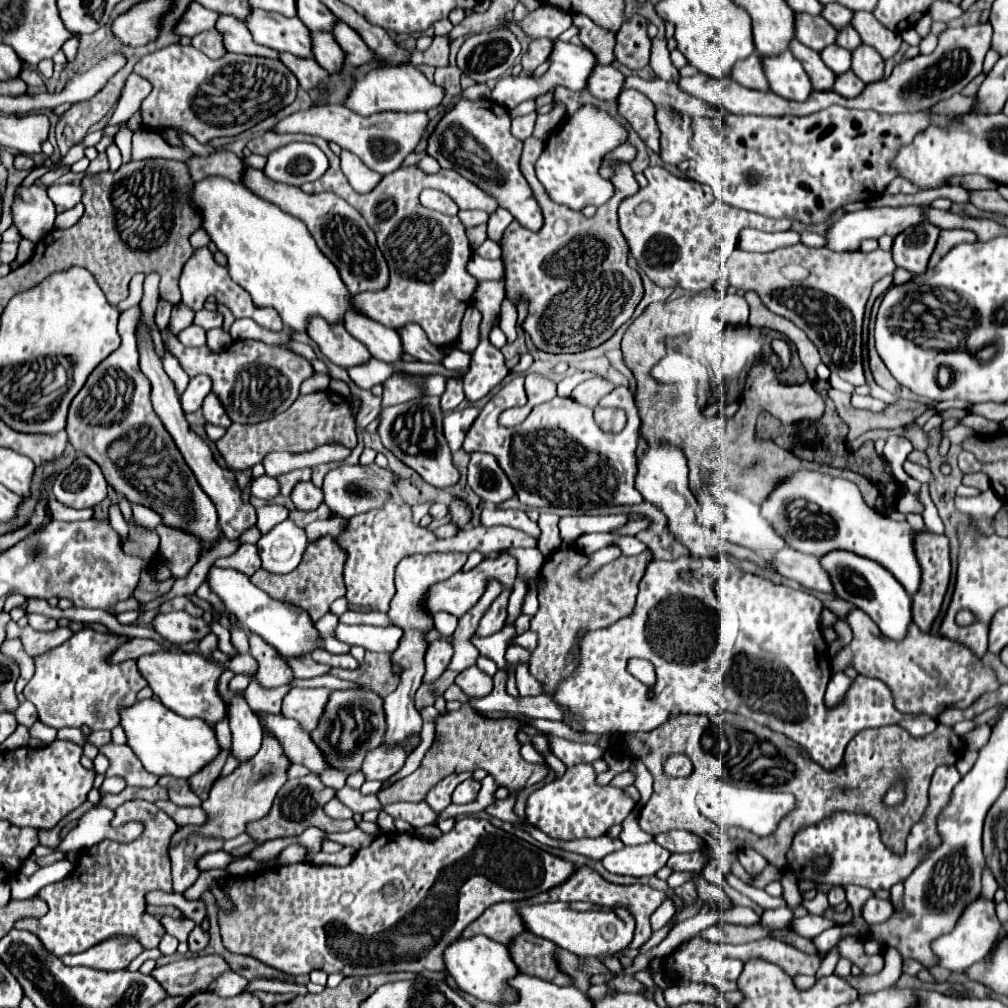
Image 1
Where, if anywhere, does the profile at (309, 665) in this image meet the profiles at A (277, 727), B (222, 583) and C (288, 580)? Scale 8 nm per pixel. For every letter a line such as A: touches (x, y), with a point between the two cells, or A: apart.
A: apart
B: touches (296, 657)
C: apart

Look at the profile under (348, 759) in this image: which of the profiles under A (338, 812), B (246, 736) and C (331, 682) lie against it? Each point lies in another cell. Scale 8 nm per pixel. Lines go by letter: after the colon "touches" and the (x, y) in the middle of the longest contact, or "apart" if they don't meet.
A: apart
B: apart
C: touches (345, 689)

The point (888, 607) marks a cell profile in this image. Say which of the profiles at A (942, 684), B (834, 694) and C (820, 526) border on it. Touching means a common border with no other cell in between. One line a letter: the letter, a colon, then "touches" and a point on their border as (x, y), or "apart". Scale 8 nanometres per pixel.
A: touches (878, 626)
B: apart
C: touches (872, 560)

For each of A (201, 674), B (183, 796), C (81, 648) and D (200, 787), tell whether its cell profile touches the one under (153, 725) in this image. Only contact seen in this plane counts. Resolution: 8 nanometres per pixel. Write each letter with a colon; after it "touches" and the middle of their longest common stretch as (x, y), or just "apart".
A: touches (182, 714)
B: touches (174, 777)
C: touches (119, 709)
D: touches (205, 765)

